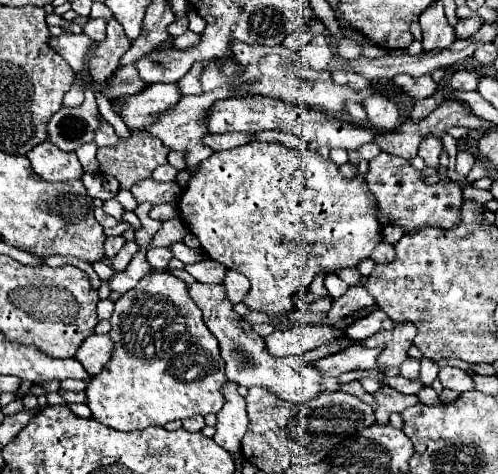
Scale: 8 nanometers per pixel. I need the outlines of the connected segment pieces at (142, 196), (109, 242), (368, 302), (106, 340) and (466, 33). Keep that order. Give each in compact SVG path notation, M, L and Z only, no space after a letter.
M148 177L144 181L138 181L130 191L132 191L132 195L136 197L138 203L150 201L152 205L178 201L180 193L182 193L178 183L160 183L160 181L154 181L152 177Z
M108 237L104 243L104 255L112 259L124 247L124 237Z
M356 285L356 287L350 287L346 291L346 295L342 295L340 299L336 299L332 303L332 309L328 311L328 317L334 319L334 321L340 321L340 319L344 319L344 317L348 317L348 315L352 315L360 309L372 307L372 303L374 303L372 295L364 287Z
M90 335L76 351L76 359L84 365L84 369L90 375L96 375L110 361L112 349L114 349L114 345L108 335Z
M458 7L456 9L456 27L454 27L454 33L456 33L456 39L468 39L472 37L472 33L476 33L482 25L480 17L476 11L470 11L468 7Z

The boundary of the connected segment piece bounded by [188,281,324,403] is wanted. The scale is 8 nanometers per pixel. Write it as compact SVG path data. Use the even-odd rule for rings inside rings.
M194 283L188 289L192 301L198 305L202 311L206 327L214 333L214 337L220 343L222 359L226 361L226 377L238 385L246 387L262 387L272 391L278 399L282 401L292 401L292 403L304 403L310 401L312 397L318 397L324 387L320 385L320 373L316 369L310 369L300 363L298 357L280 357L274 359L268 355L264 339L252 331L252 325L242 321L240 315L234 315L232 303L226 299L224 285L208 285L208 283Z

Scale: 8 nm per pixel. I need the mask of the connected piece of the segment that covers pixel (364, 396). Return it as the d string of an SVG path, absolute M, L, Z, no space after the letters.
M352 381L352 383L344 383L342 387L340 387L342 391L346 391L346 393L352 393L352 395L356 395L356 397L360 397L362 401L366 401L368 405L372 405L374 407L374 401L372 401L372 397L362 389L362 385L358 383L358 381Z

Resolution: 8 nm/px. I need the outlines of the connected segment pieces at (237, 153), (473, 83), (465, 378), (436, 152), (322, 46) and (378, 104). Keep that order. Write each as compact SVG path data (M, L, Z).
M252 141L252 143L246 143L242 147L234 147L234 149L228 149L228 151L214 153L212 157L208 157L206 161L200 163L198 173L190 179L178 207L180 207L182 221L200 239L200 245L208 253L208 257L212 261L222 263L226 269L234 269L234 271L242 273L250 281L250 291L244 297L244 303L248 305L248 309L258 311L258 313L268 313L268 315L290 313L294 309L294 293L308 289L316 275L338 273L340 269L346 269L346 267L358 267L360 261L370 259L374 247L382 241L382 225L378 221L378 209L374 207L374 203L370 199L370 193L368 193L364 179L360 175L356 175L348 181L344 175L340 175L338 165L332 159L324 159L318 151L314 151L310 147L292 149L292 147L284 147L284 145L278 145L278 143L256 143L256 141Z
M456 71L450 79L450 87L460 89L460 91L476 91L478 75L472 71Z
M444 367L444 369L440 369L438 381L442 383L444 389L452 389L456 393L464 393L464 391L474 389L472 377L466 371L456 369L456 367Z
M428 137L428 141L420 143L418 155L428 163L428 167L438 167L440 151L442 151L442 141L438 137Z
M316 35L316 37L314 37L310 43L306 43L298 53L308 61L310 69L322 71L322 69L326 69L328 61L332 59L334 49L332 49L332 45L328 43L328 37L326 37L326 35Z
M372 93L368 101L364 101L364 109L368 113L368 121L372 127L380 131L394 131L402 119L394 101L388 101L382 93Z

